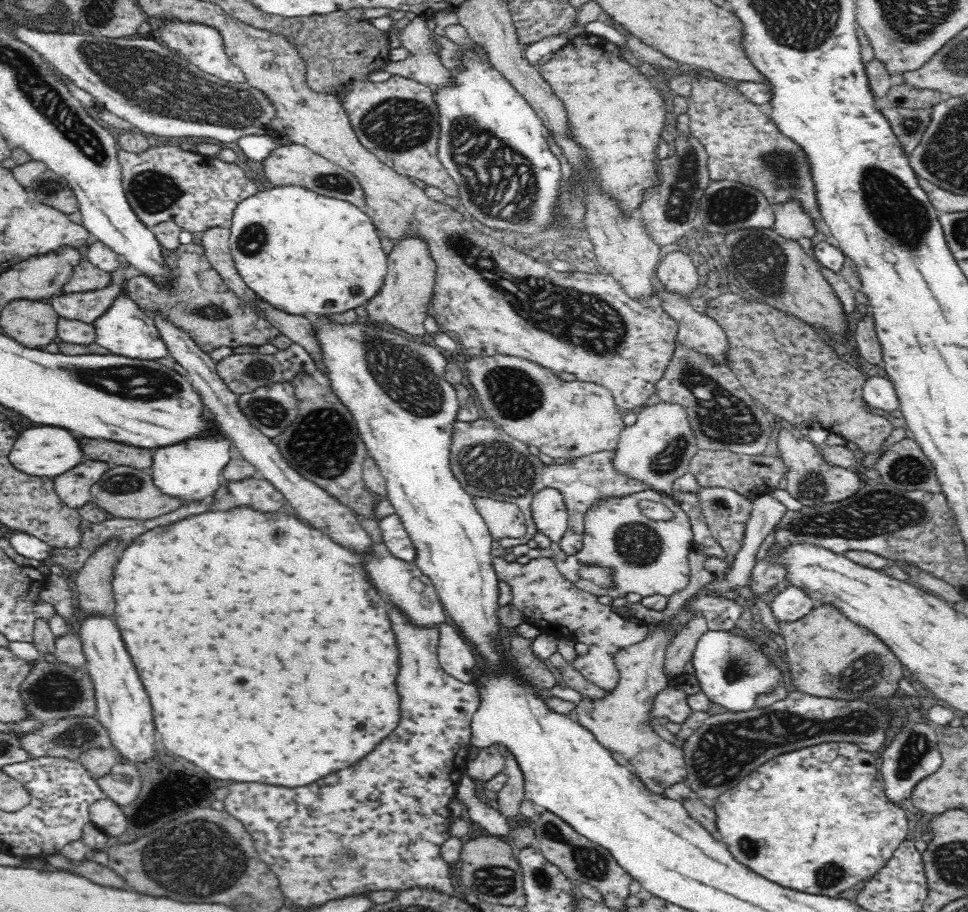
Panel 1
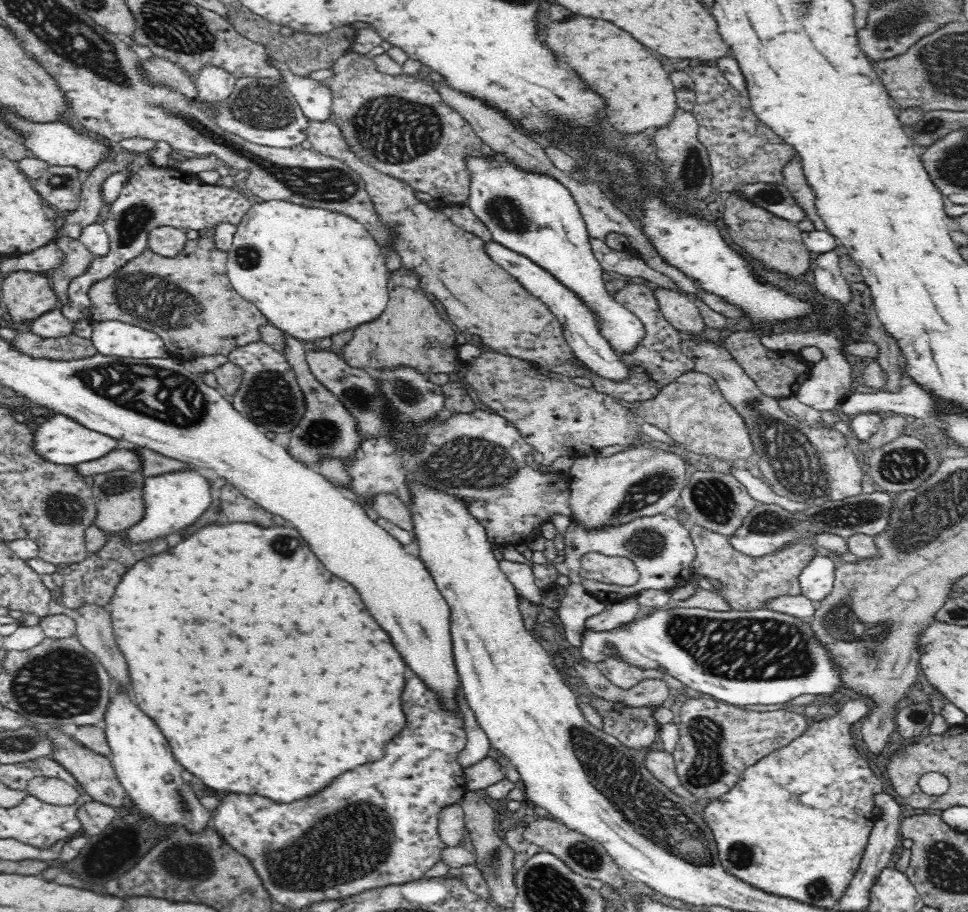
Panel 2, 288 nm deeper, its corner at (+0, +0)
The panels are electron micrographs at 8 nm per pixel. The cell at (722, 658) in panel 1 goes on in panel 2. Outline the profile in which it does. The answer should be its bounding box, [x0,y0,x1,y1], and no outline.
[582,608,838,708]

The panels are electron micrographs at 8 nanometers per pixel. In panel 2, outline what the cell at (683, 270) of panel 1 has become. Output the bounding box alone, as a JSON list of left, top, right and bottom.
[654,288,704,334]

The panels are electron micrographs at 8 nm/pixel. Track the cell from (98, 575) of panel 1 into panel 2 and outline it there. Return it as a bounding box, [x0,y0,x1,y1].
[48,600,128,684]

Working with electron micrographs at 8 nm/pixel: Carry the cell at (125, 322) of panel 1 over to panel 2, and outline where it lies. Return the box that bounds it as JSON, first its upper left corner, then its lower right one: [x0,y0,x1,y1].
[92,322,170,358]

